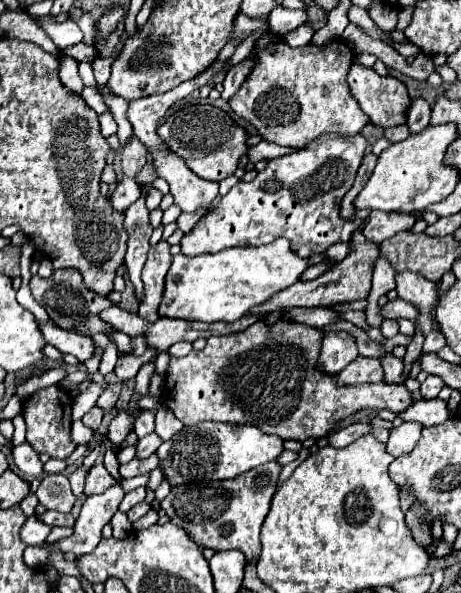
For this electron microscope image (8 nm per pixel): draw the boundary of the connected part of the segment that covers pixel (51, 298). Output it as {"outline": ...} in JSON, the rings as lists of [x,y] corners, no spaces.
{"outline":[[[72,268],[56,270],[50,278],[40,278],[38,274],[34,274],[30,280],[30,290],[32,290],[34,300],[48,312],[52,322],[56,322],[64,330],[72,330],[72,332],[84,334],[84,336],[108,334],[112,330],[110,324],[106,324],[98,318],[100,310],[112,306],[110,300],[84,288],[84,282],[82,282],[82,276],[78,270],[72,270]]]}

